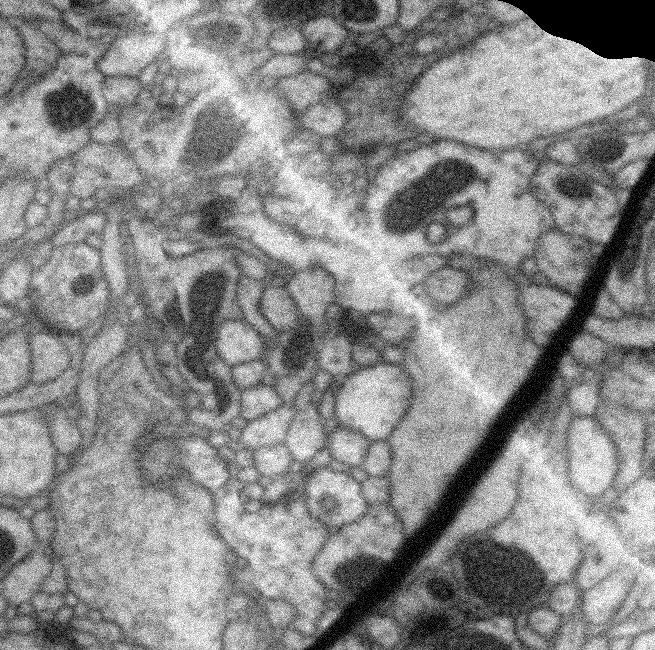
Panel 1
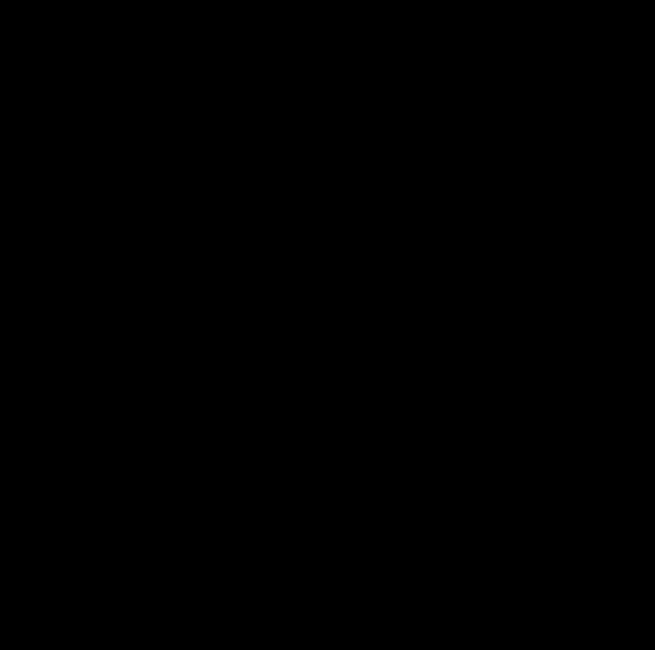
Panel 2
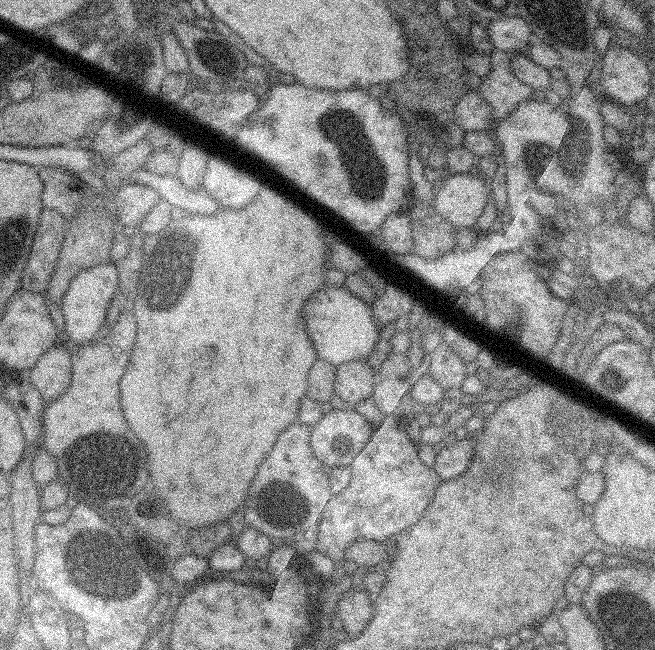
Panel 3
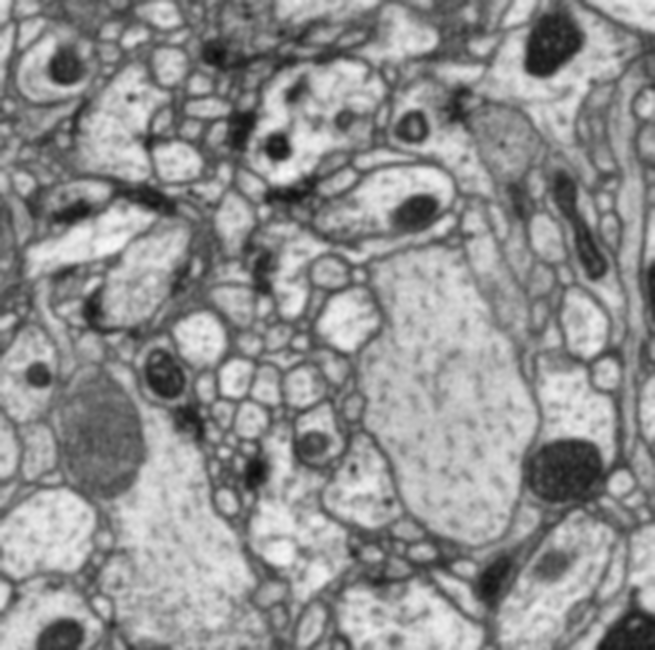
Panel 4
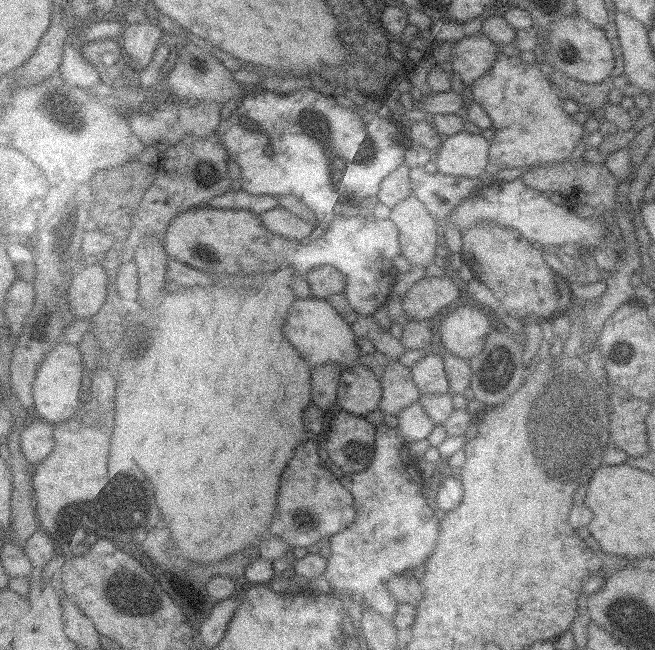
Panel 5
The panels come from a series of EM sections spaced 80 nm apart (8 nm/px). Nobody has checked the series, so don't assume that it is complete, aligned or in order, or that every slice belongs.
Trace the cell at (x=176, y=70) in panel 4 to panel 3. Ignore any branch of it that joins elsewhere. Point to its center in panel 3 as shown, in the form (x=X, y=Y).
(x=503, y=92)

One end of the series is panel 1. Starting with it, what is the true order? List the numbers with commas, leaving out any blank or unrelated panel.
1, 3, 5, 4

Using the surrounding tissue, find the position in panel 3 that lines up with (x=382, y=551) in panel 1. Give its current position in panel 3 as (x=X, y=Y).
(x=281, y=473)

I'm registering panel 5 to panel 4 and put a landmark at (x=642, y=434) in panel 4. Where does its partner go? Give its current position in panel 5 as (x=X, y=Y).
(x=9, y=503)

